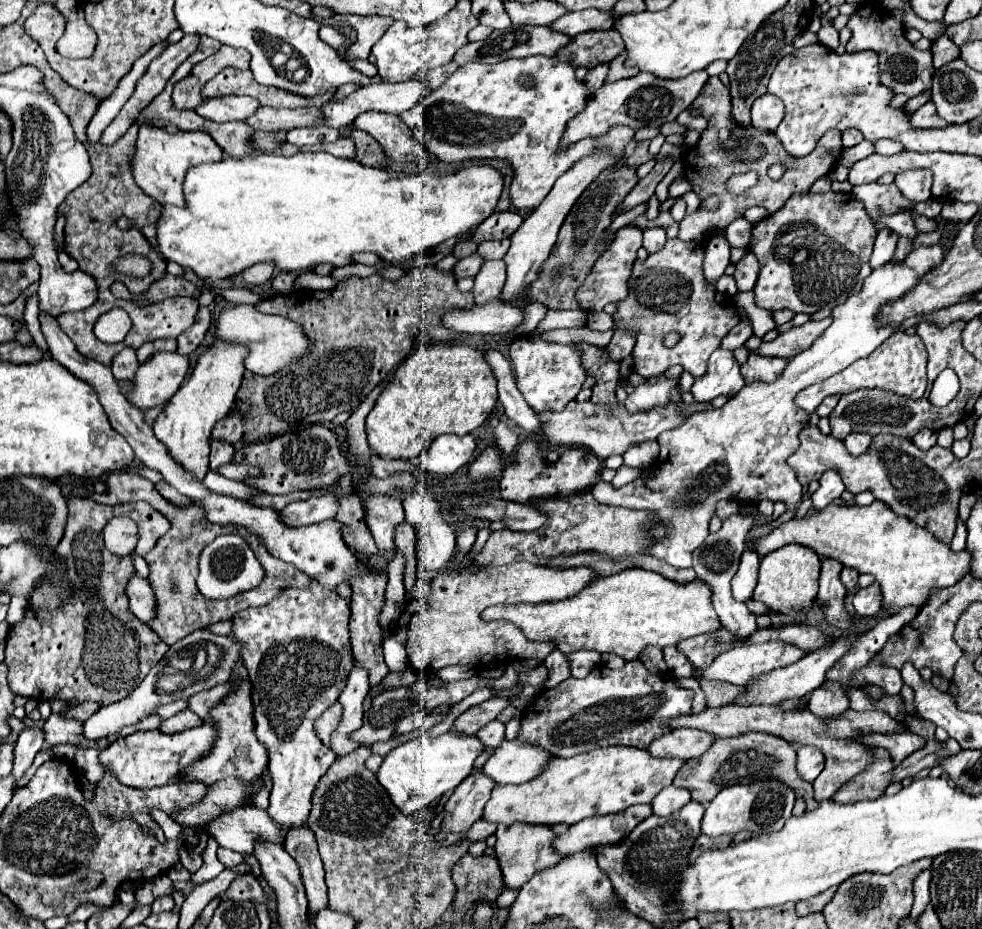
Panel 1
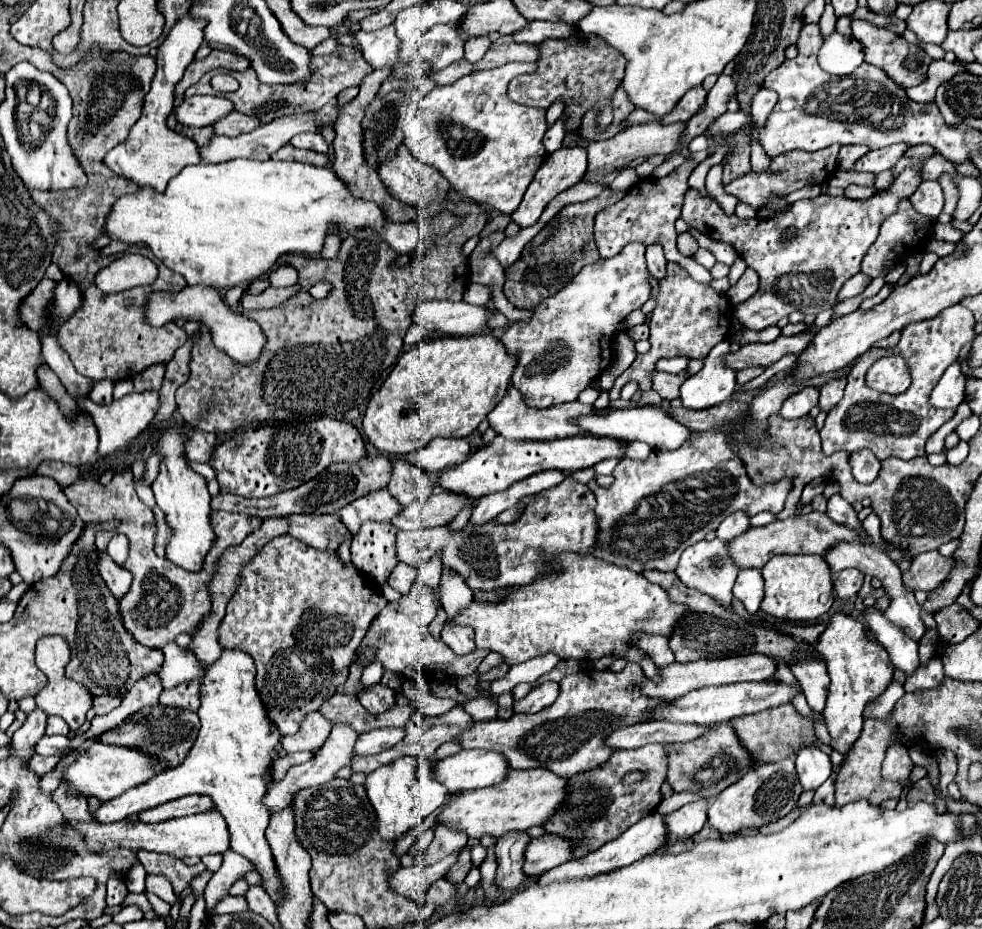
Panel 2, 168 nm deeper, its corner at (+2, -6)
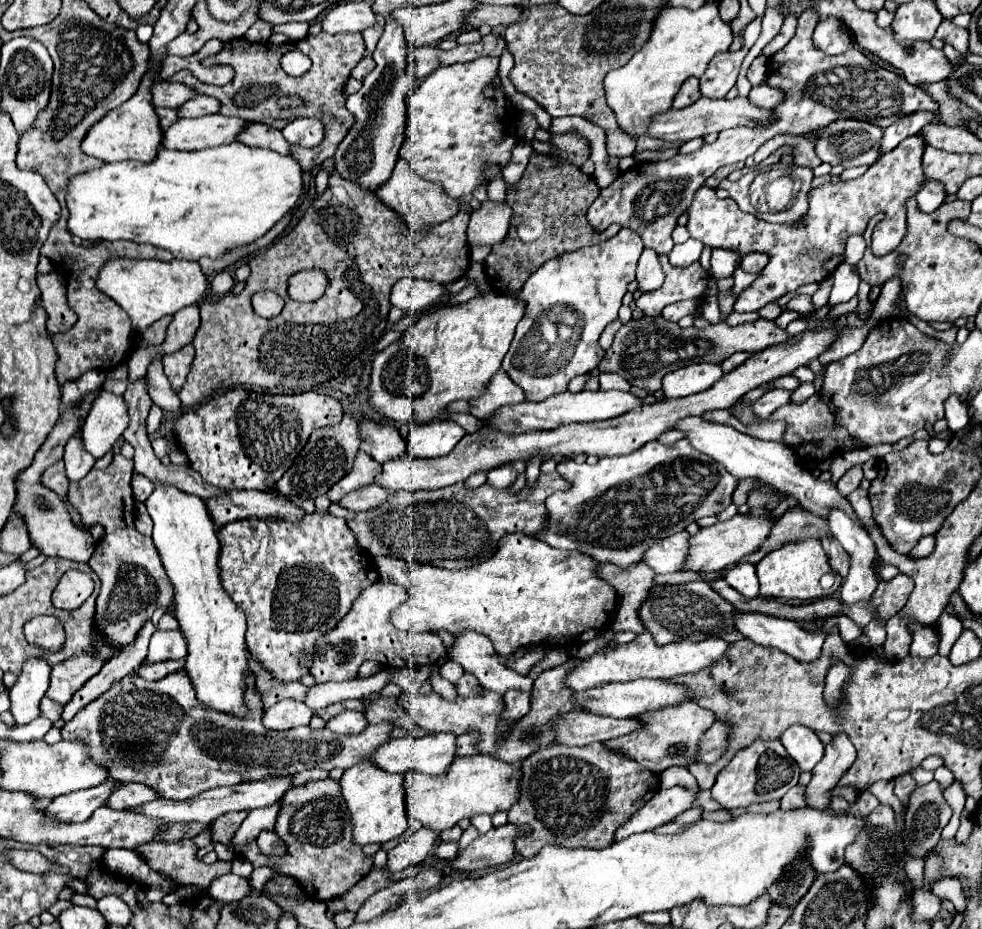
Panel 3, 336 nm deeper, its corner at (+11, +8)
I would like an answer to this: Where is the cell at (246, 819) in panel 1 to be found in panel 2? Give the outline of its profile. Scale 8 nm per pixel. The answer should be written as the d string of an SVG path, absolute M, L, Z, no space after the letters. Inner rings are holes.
M210 810L194 816L164 820L158 824L144 824L138 820L120 820L112 824L94 824L94 822L70 822L70 828L86 836L86 848L92 854L102 854L112 848L130 848L132 852L148 850L158 854L168 854L174 858L186 856L206 856L206 854L224 854L228 850L228 830L220 812Z

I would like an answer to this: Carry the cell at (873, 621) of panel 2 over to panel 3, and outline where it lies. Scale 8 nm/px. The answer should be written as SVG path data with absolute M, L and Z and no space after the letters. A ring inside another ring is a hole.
M829 508L829 524L831 524L831 532L833 536L839 540L839 544L851 554L851 568L847 578L841 584L841 600L845 604L857 604L857 602L869 602L879 580L875 574L875 544L871 542L867 530L855 522L843 508Z

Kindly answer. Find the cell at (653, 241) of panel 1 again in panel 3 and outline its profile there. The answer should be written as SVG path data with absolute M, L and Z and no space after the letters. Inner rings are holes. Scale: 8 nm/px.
M645 248L639 258L637 282L639 282L639 290L643 290L643 292L651 292L663 284L661 264L659 264L657 252L653 252L651 248Z

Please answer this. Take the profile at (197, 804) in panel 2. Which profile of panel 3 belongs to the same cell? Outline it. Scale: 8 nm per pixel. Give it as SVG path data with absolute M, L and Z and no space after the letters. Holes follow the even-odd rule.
M123 784L119 790L115 790L111 794L111 798L107 800L107 806L111 808L135 808L141 804L147 804L149 800L157 800L161 796L157 796L157 792L153 792L151 788L145 788L145 784Z

